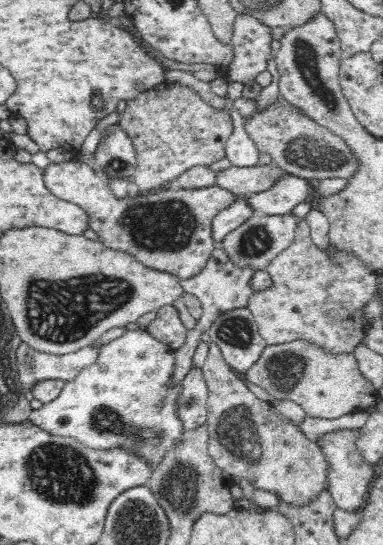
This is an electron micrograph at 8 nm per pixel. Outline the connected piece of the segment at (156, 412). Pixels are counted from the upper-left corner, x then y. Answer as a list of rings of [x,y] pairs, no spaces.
[[[144,330],[127,331],[123,336],[101,346],[96,363],[86,366],[72,381],[66,382],[56,400],[43,404],[39,410],[32,410],[28,420],[49,434],[74,438],[95,450],[106,451],[117,447],[129,449],[155,468],[178,445],[184,431],[177,417],[181,383],[176,387],[167,385],[174,366],[174,350],[171,347]]]

